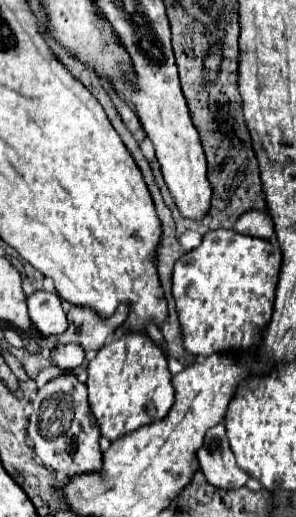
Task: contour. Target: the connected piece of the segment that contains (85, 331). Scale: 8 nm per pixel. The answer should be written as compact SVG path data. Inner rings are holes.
M122 304L118 306L118 312L112 314L110 318L98 318L98 314L94 314L94 310L86 310L86 306L72 306L74 310L68 310L68 330L54 338L42 338L38 336L38 342L46 348L56 348L58 344L80 344L86 352L96 352L100 346L104 346L104 342L118 330L118 326L122 326L122 322L126 322L130 306Z

